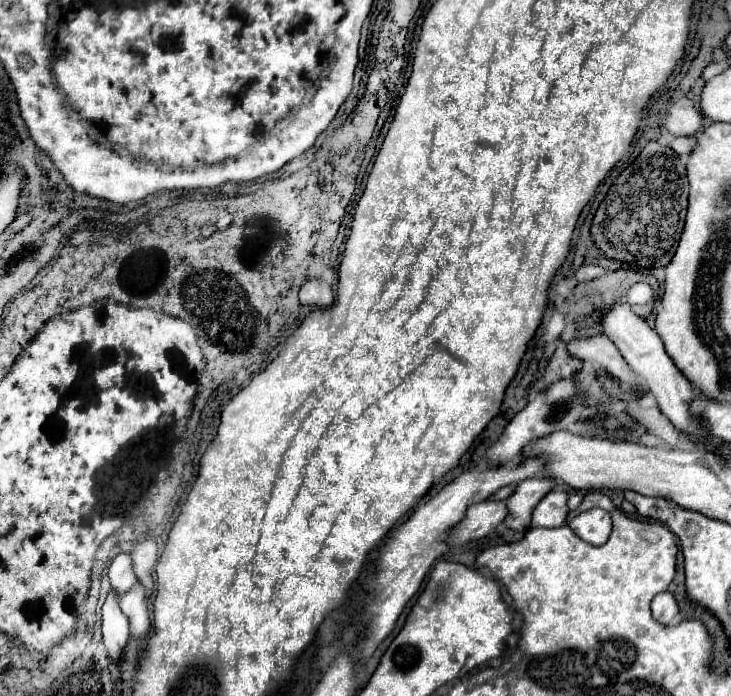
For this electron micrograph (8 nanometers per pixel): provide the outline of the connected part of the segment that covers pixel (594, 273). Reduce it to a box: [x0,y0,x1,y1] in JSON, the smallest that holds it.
[575,264,604,283]

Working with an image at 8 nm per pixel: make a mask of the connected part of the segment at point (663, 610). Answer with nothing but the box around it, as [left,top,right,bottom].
[652,592,682,626]

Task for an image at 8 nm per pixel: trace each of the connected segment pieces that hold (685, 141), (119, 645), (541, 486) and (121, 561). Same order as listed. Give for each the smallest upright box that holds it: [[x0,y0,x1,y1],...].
[[670,136,698,156],[102,590,130,660],[504,478,554,532],[108,552,136,594]]

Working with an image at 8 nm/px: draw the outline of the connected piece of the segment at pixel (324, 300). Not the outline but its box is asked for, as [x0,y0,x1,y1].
[300,278,334,308]

